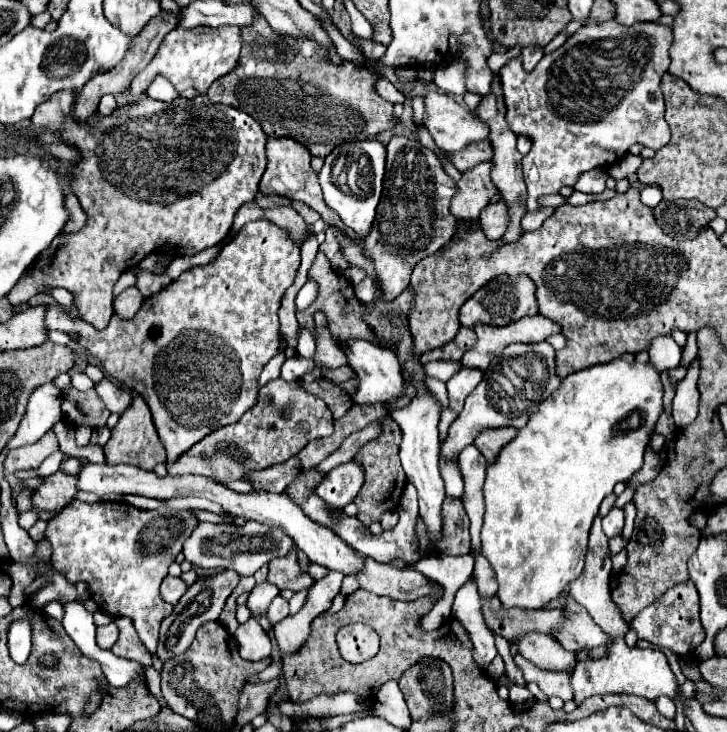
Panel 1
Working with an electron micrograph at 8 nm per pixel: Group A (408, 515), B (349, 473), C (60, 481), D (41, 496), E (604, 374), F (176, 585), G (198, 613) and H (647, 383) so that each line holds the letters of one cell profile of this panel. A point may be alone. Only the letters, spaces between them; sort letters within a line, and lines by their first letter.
A
B
C D
E H
F
G

